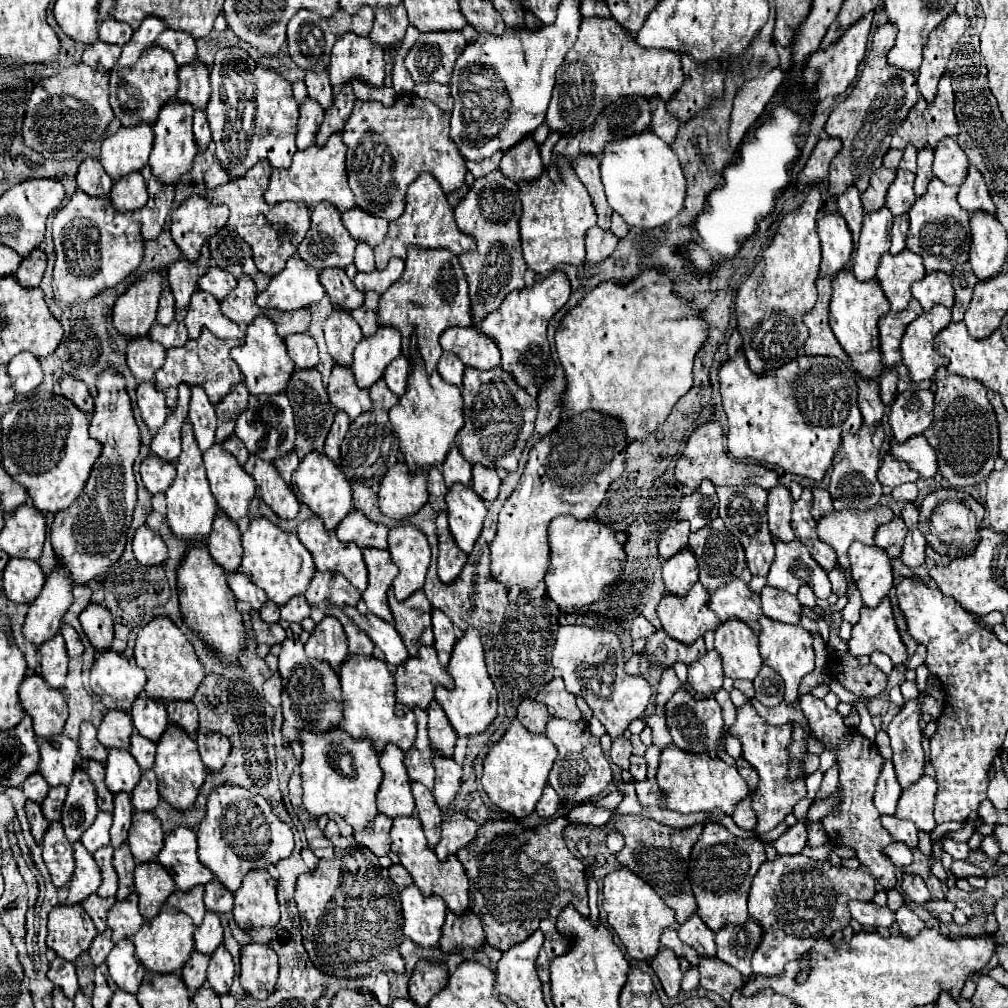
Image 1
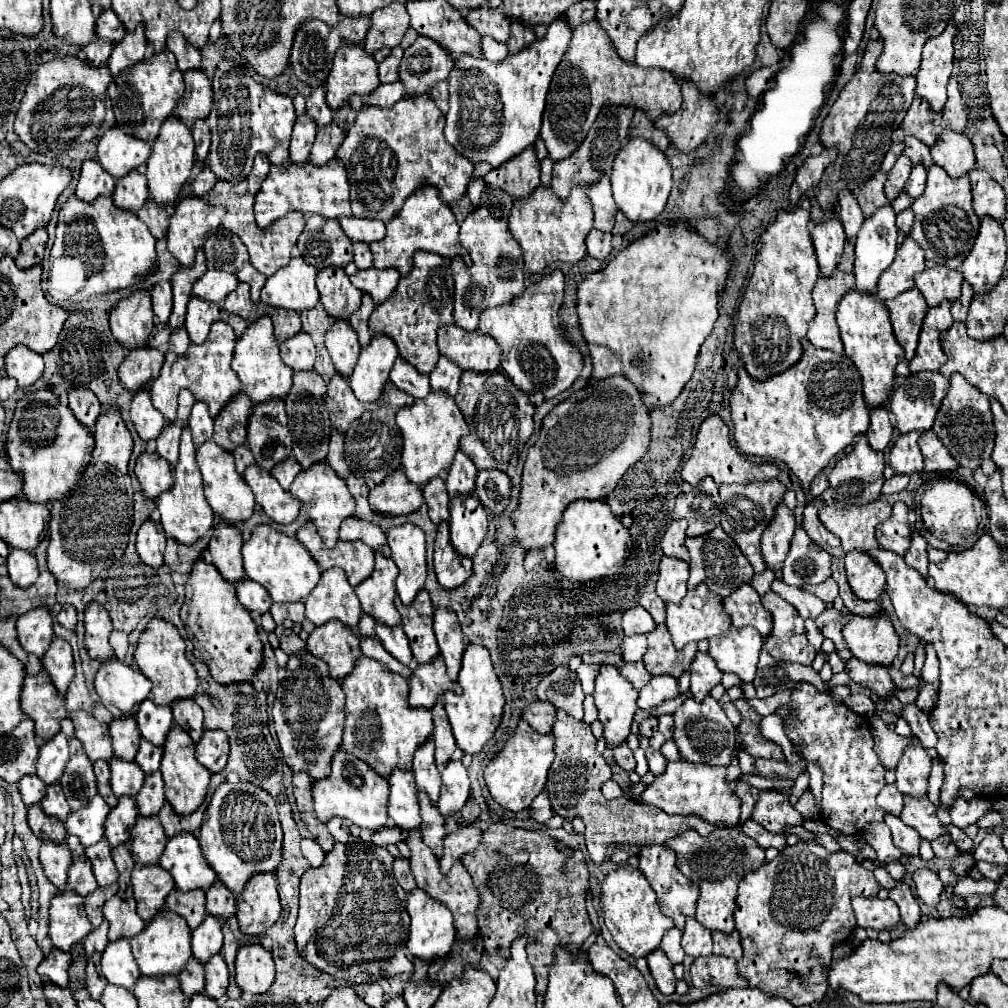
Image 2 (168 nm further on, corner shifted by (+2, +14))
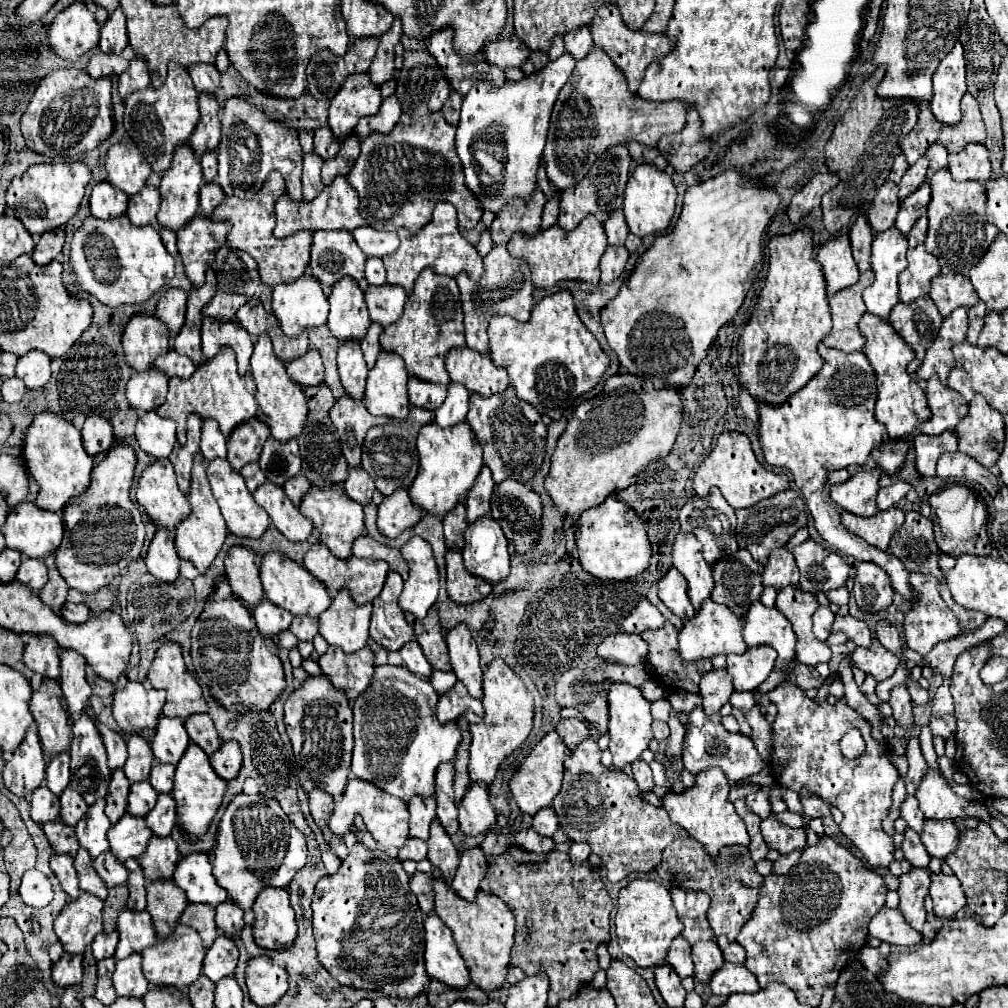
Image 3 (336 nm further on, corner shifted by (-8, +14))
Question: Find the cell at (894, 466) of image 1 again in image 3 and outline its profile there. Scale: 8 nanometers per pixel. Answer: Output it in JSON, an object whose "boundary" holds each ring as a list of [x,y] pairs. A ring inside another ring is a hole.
{"boundary":[[[945,431],[941,435],[917,433],[913,445],[917,455],[917,471],[921,475],[935,475],[937,459],[947,451],[957,451],[957,435],[955,431]]]}

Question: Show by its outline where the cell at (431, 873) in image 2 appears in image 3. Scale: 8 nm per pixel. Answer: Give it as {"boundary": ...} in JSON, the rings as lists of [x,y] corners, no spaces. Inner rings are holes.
{"boundary":[[[441,879],[433,881],[433,889],[435,889],[435,911],[441,917],[441,921],[453,931],[453,937],[471,973],[471,981],[479,985],[485,993],[505,987],[511,961],[509,953],[515,935],[515,917],[511,909],[499,897],[487,895],[483,891],[477,895],[477,901],[473,903],[461,901],[461,897],[457,897],[457,893],[453,893],[453,889]]]}

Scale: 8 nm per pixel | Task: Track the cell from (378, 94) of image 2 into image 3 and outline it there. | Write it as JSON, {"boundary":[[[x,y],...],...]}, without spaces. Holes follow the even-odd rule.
{"boundary":[[[391,95],[389,99],[383,101],[377,117],[363,117],[359,121],[359,125],[355,129],[355,135],[357,135],[359,141],[363,141],[371,133],[385,135],[385,133],[389,133],[397,125],[399,117],[401,117],[401,105],[399,105],[397,97]]]}

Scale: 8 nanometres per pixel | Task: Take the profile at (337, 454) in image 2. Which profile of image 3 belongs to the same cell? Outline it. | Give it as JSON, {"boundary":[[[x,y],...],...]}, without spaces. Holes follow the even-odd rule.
{"boundary":[[[351,469],[349,471],[349,477],[347,477],[347,481],[345,481],[345,485],[343,485],[343,489],[345,489],[345,493],[353,499],[353,501],[357,501],[357,503],[361,503],[363,507],[365,505],[369,505],[371,501],[373,501],[373,493],[375,493],[375,481],[373,481],[373,477],[369,477],[363,469]]]}

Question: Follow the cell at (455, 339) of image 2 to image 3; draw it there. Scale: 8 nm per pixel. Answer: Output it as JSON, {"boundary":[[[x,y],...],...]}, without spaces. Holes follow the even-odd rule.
{"boundary":[[[469,347],[449,351],[445,365],[449,379],[465,385],[471,395],[477,393],[481,397],[491,397],[509,387],[505,369],[497,369],[493,361],[489,361],[489,355],[477,353]]]}

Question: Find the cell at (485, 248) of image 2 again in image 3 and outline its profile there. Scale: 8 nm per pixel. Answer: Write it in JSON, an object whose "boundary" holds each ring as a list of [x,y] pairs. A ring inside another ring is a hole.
{"boundary":[[[495,245],[489,255],[483,259],[485,273],[479,281],[479,285],[473,287],[473,281],[465,277],[457,277],[457,285],[461,291],[461,305],[465,313],[465,339],[467,347],[479,351],[479,353],[489,353],[489,337],[487,337],[487,327],[489,319],[495,315],[509,315],[517,319],[519,323],[525,323],[531,315],[533,309],[533,283],[529,281],[529,267],[525,261],[517,261],[509,255],[505,245]]]}

